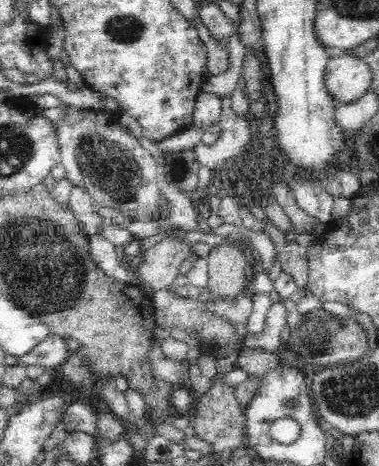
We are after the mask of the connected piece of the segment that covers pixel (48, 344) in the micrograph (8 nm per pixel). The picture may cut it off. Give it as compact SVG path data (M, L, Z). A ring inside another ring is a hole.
M50 334L44 342L41 342L29 354L18 358L19 364L23 366L39 365L46 370L57 373L61 364L67 360L70 349L67 348L67 342L63 336Z

